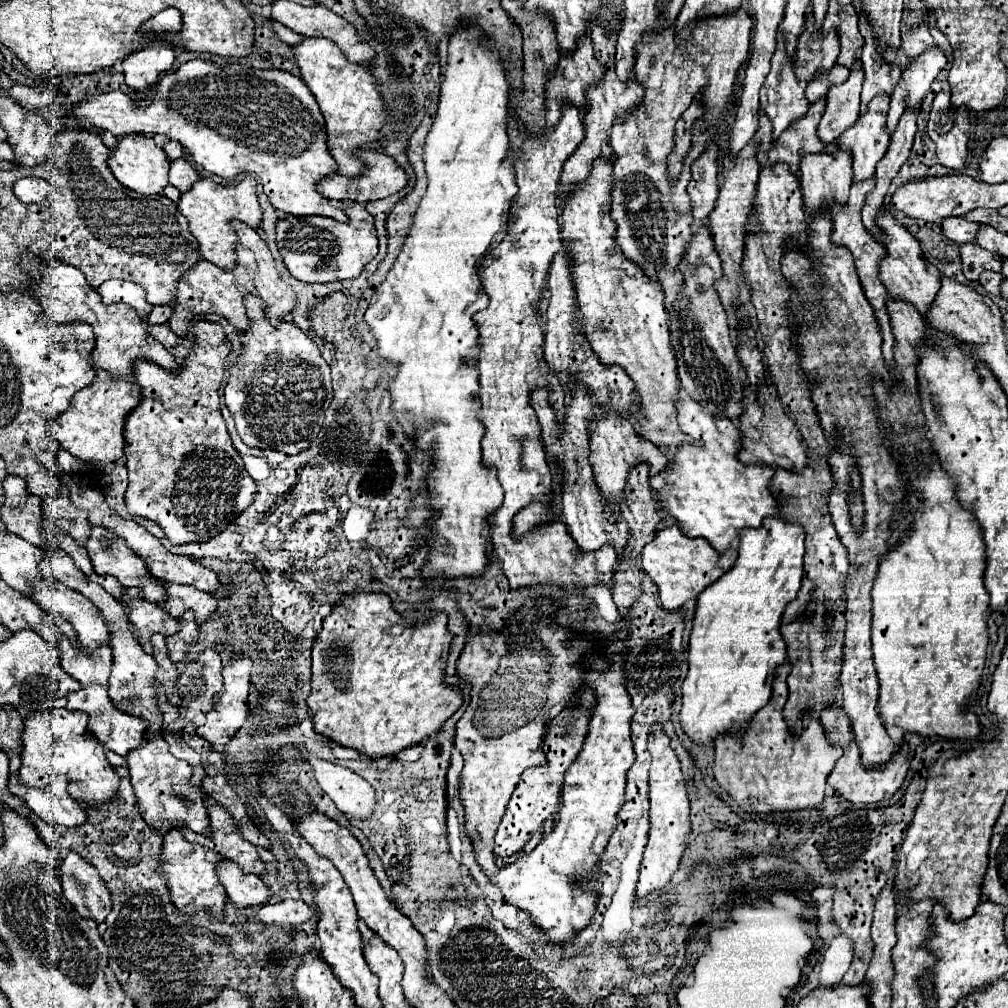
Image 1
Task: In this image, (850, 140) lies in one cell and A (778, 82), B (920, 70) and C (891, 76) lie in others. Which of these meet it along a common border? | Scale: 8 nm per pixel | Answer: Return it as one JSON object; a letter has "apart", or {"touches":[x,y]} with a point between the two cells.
{"A":"apart","B":{"touches":[886,116]},"C":{"touches":[871,100]}}

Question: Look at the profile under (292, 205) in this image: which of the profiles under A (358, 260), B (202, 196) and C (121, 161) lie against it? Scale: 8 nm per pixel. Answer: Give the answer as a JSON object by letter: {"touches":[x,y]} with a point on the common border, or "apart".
{"A":{"touches":[321,215]},"B":{"touches":[252,175]},"C":{"touches":[135,132]}}

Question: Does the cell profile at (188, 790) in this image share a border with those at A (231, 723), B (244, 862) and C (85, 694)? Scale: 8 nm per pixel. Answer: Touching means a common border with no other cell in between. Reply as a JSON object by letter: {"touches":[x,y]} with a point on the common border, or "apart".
{"A":"apart","B":{"touches":[195,831]},"C":{"touches":[134,747]}}

